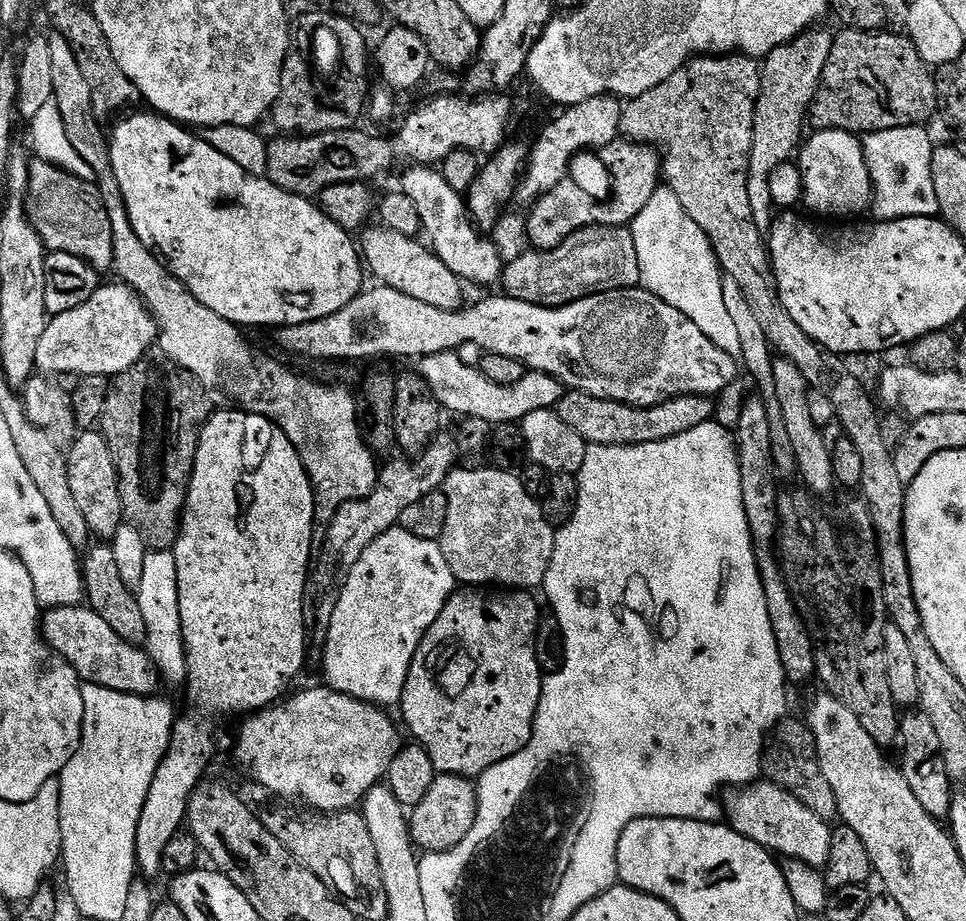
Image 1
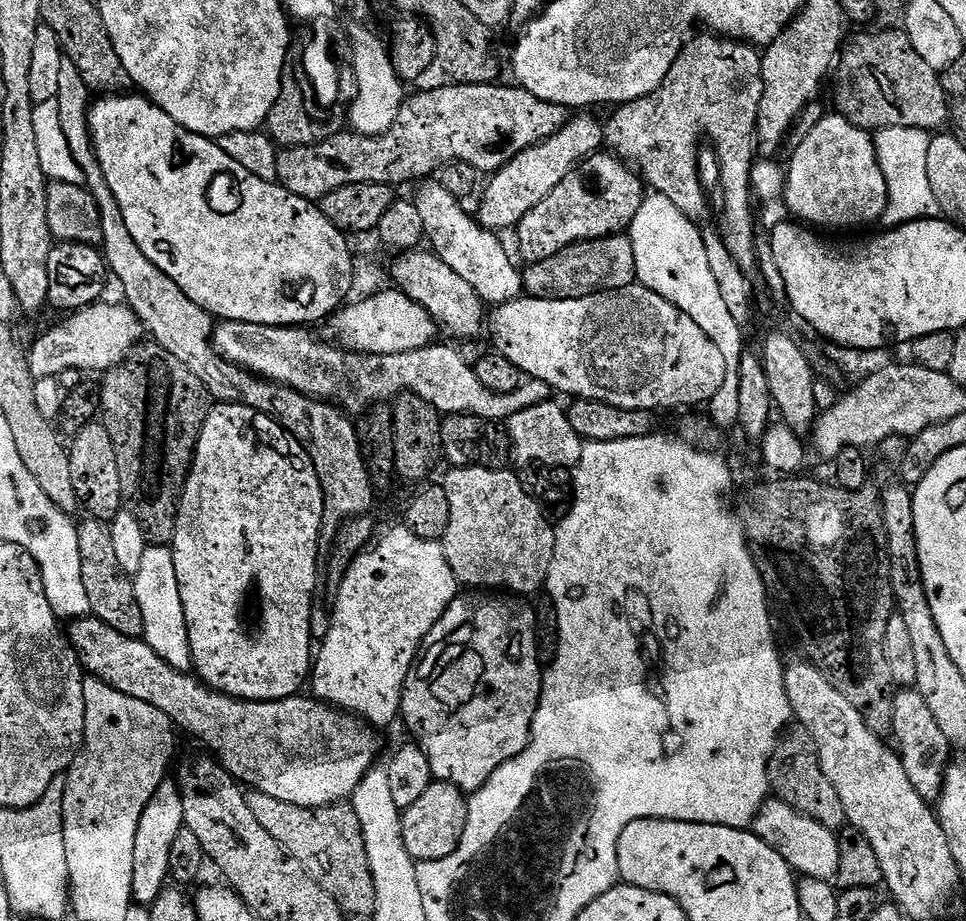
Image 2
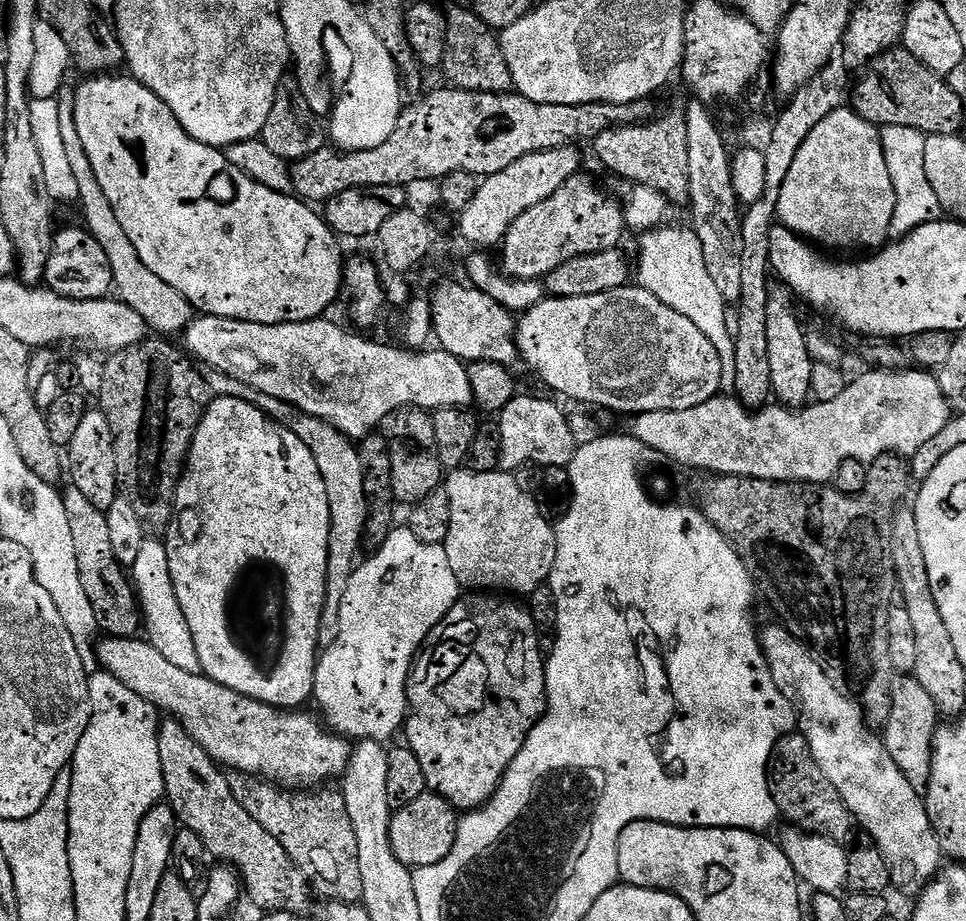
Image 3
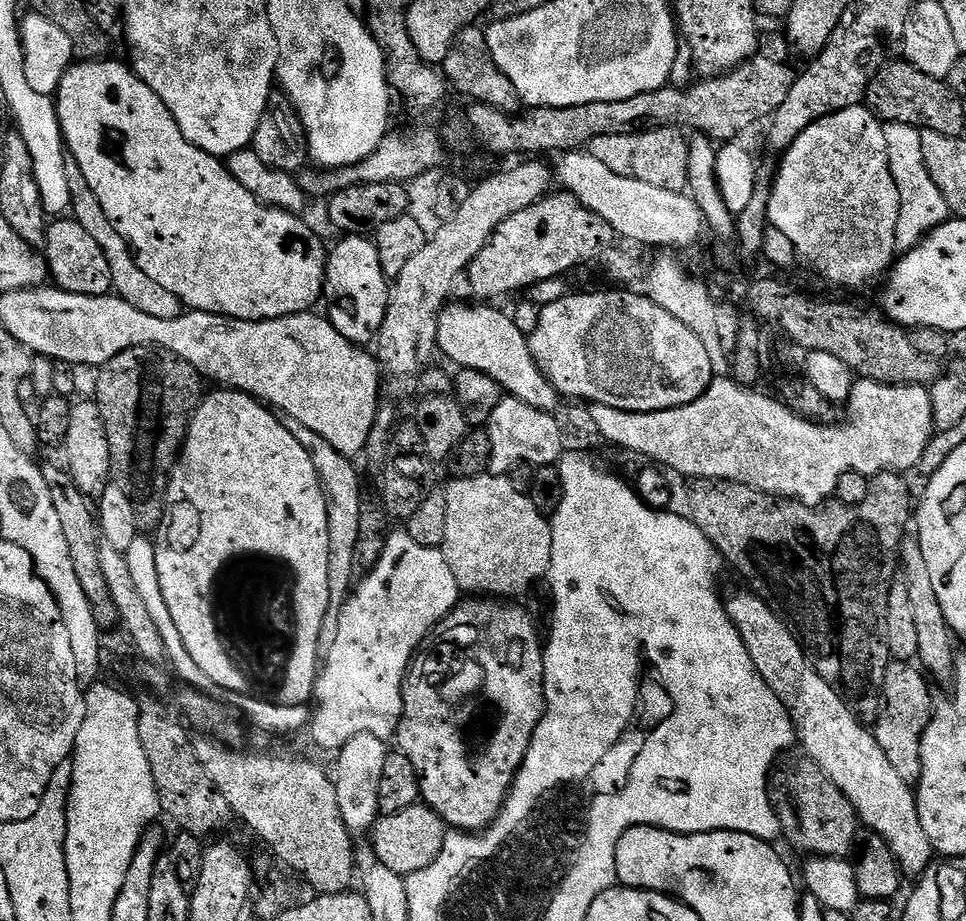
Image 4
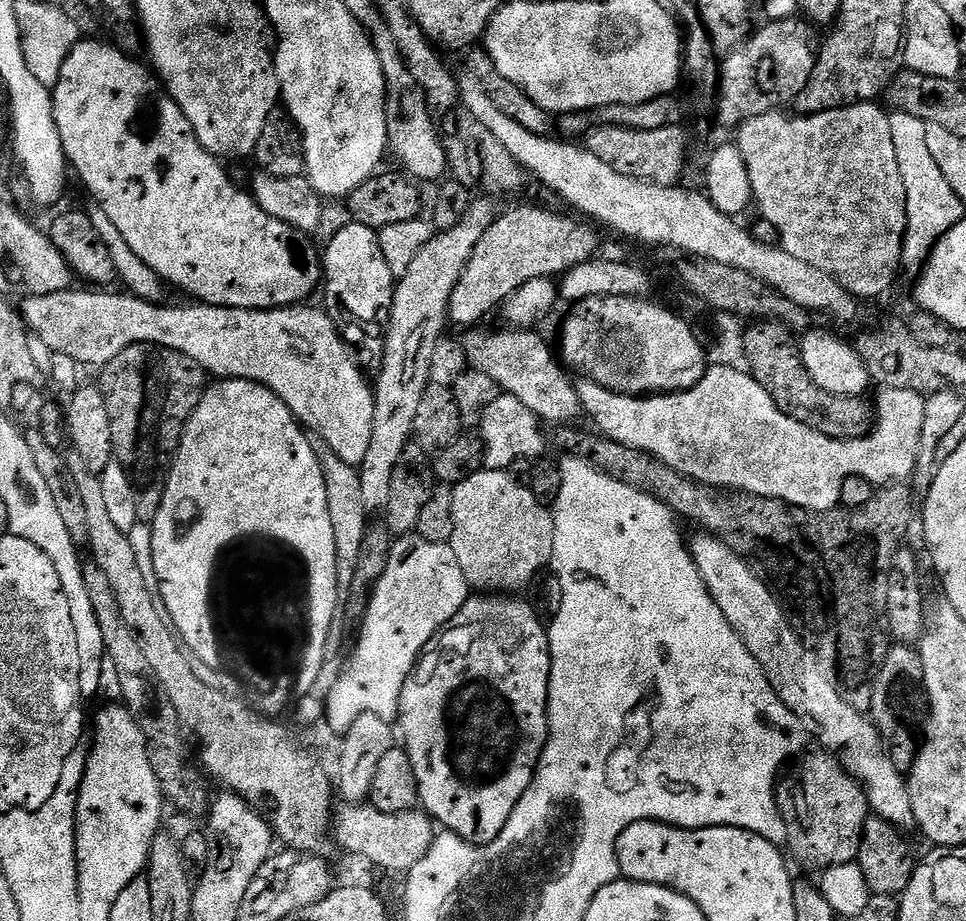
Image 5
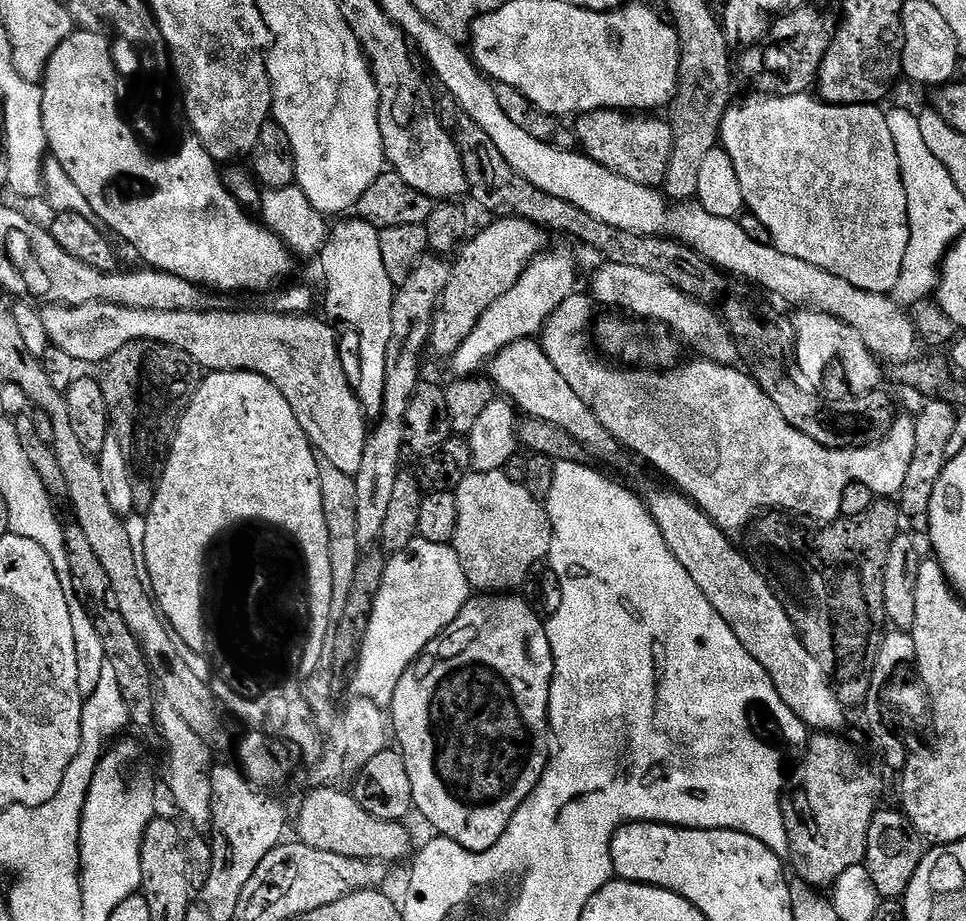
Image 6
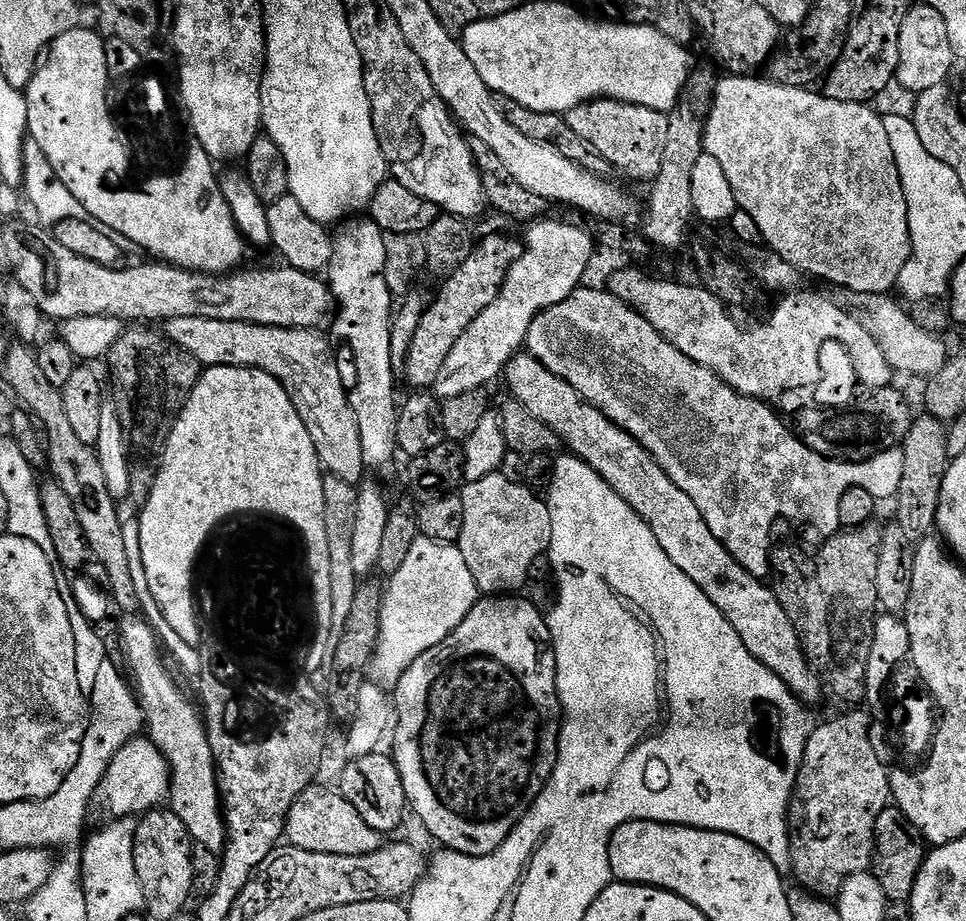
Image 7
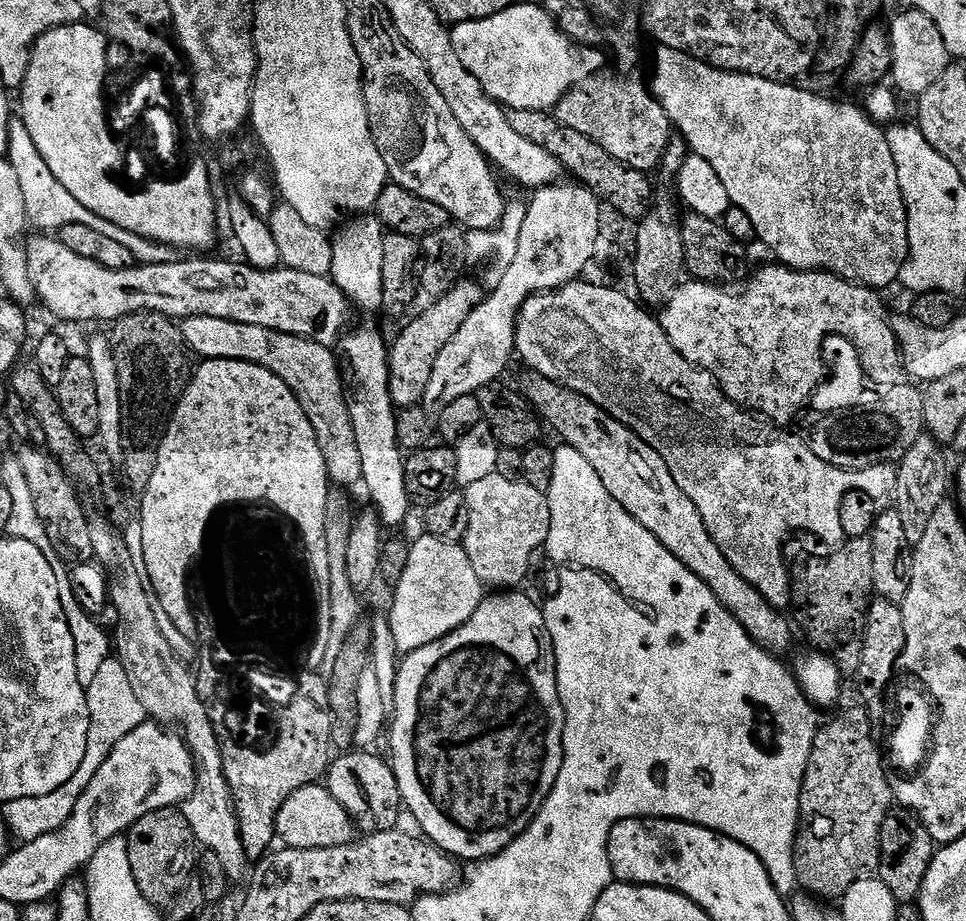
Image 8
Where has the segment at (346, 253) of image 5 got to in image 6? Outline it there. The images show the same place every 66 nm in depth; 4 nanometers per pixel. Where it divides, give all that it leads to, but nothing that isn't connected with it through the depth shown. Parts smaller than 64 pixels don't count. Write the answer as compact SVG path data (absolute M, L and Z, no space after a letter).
M344 218L336 223L331 225L324 250L318 257L318 263L324 267L324 284L328 287L324 292L324 308L328 311L327 319L335 325L342 337L344 367L349 377L354 378L354 391L360 408L365 417L376 418L382 410L386 394L386 350L390 342L392 303L396 293L390 282L390 274L386 274L386 265L382 263L380 229L359 218Z

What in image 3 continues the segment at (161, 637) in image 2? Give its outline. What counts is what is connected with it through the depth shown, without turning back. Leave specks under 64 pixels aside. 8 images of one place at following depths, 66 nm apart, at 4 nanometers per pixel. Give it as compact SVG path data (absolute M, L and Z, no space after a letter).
M145 538L138 554L138 562L130 565L130 580L139 597L142 628L145 633L148 631L148 643L174 666L182 670L200 672L198 650L194 650L194 634L190 634L190 626L186 626L186 614L182 614L182 606L178 606L178 598L174 594L174 582L170 578L170 562L166 558L163 539Z

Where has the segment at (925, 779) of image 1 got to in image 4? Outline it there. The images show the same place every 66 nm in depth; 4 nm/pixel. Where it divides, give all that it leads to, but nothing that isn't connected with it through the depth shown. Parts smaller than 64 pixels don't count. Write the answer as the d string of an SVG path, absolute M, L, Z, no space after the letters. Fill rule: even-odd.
M892 660L886 670L882 689L882 711L880 721L874 724L876 741L882 746L882 754L890 758L898 778L909 786L920 782L922 774L922 738L934 719L932 712L932 692L928 689L930 680L915 663L906 660ZM916 668L917 669L916 669ZM884 708L884 713L883 712Z

